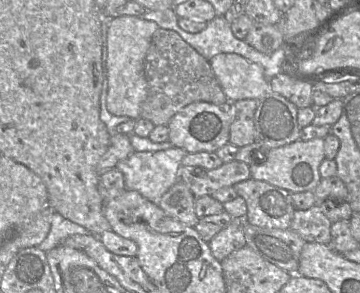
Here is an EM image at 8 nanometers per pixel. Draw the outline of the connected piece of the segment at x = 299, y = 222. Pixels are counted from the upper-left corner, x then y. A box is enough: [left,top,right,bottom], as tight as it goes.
[290,203,332,245]

